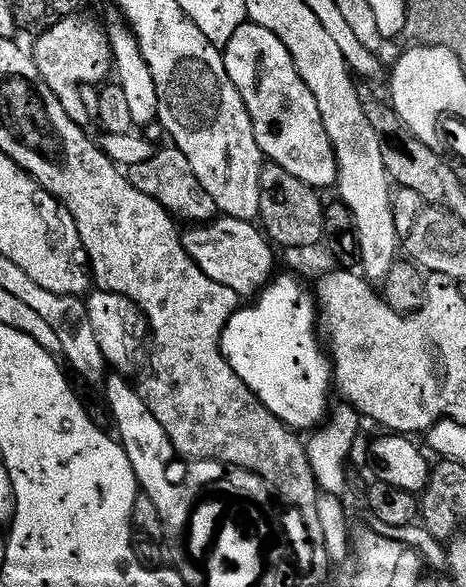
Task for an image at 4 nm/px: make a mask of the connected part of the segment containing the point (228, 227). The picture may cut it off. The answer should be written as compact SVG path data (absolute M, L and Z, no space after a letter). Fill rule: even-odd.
M222 215L213 220L212 226L219 231L215 239L206 239L207 228L202 225L186 229L190 231L183 230L180 235L183 247L197 267L212 277L212 281L228 285L228 289L232 289L239 297L253 296L275 274L275 248L251 220Z

